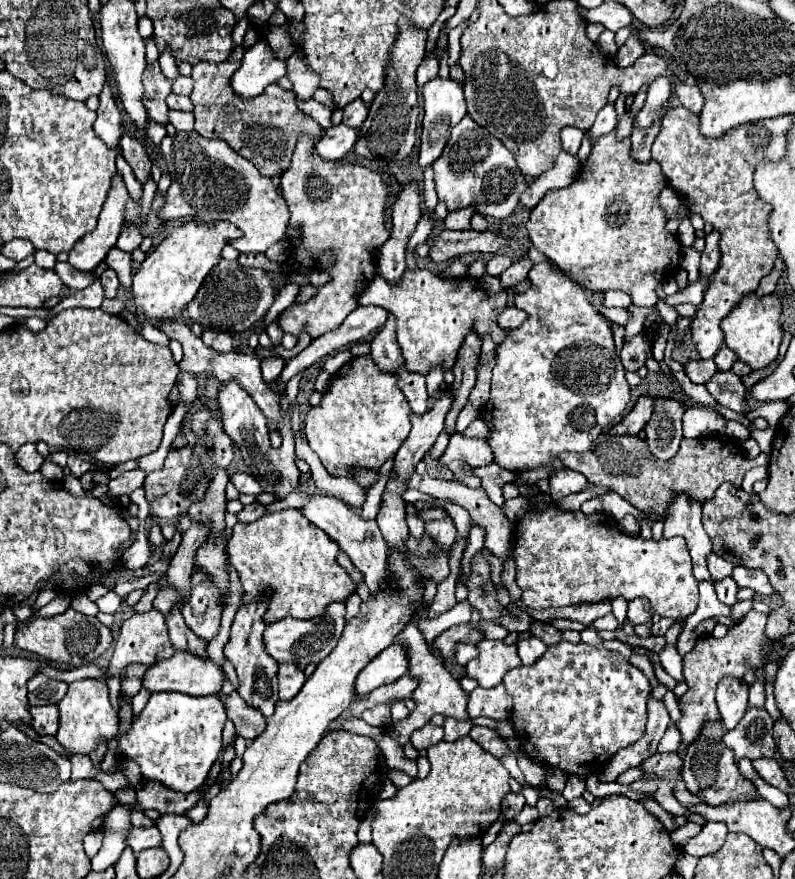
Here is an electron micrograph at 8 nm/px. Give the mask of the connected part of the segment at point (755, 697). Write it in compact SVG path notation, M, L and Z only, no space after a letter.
M763 666L757 670L757 682L749 688L749 706L763 706L765 690L763 690Z

